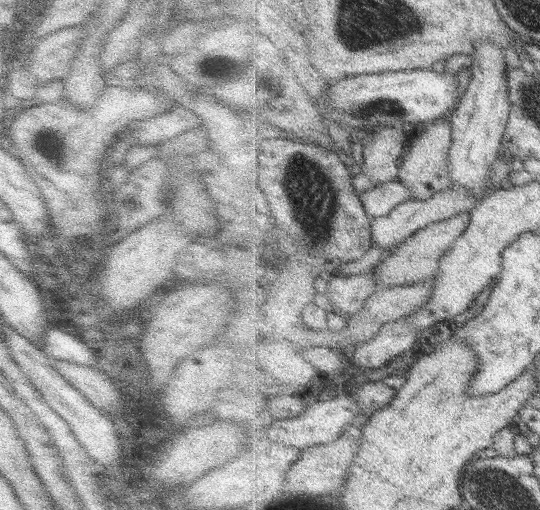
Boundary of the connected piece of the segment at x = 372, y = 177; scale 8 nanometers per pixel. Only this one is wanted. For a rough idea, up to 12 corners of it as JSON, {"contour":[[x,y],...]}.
{"contour":[[408,124],[366,129],[358,194],[399,178]]}

